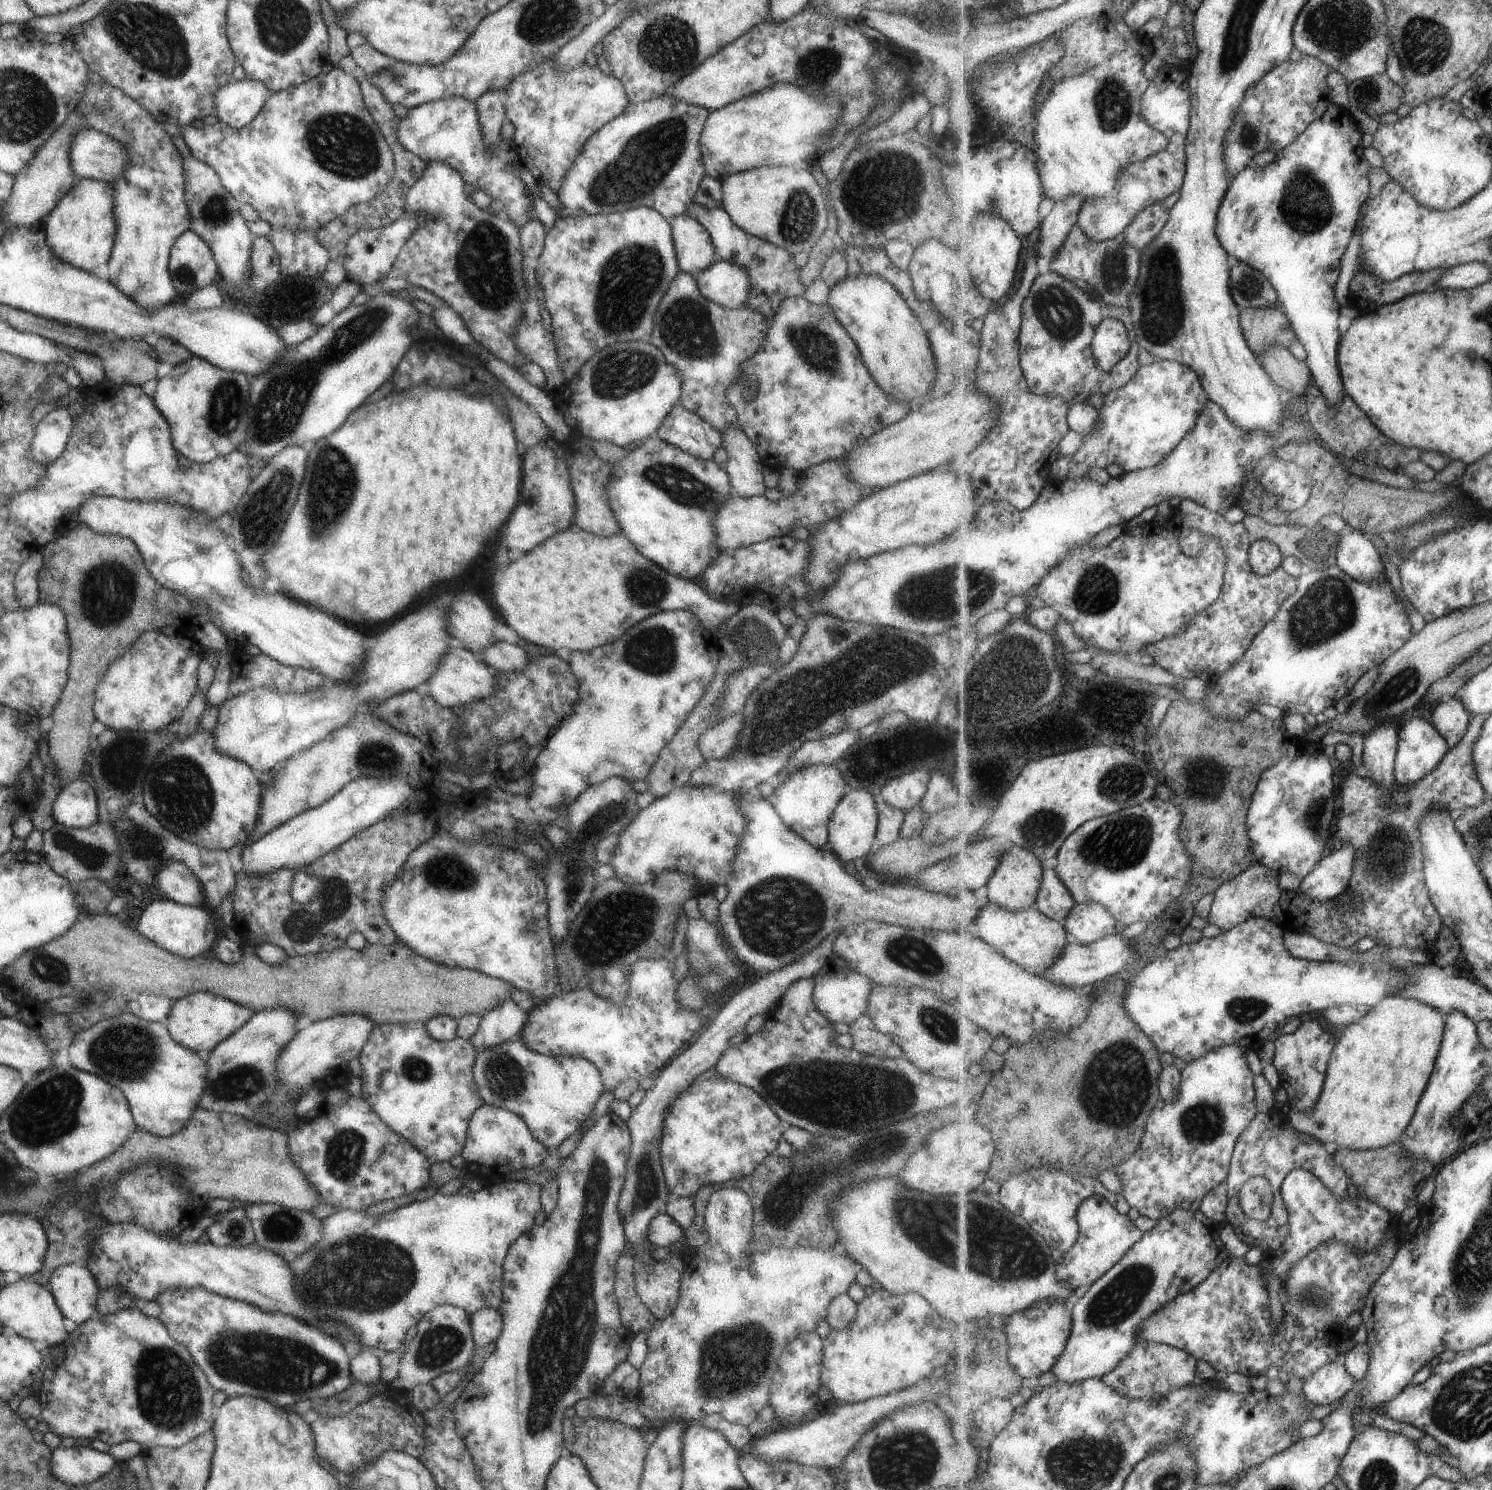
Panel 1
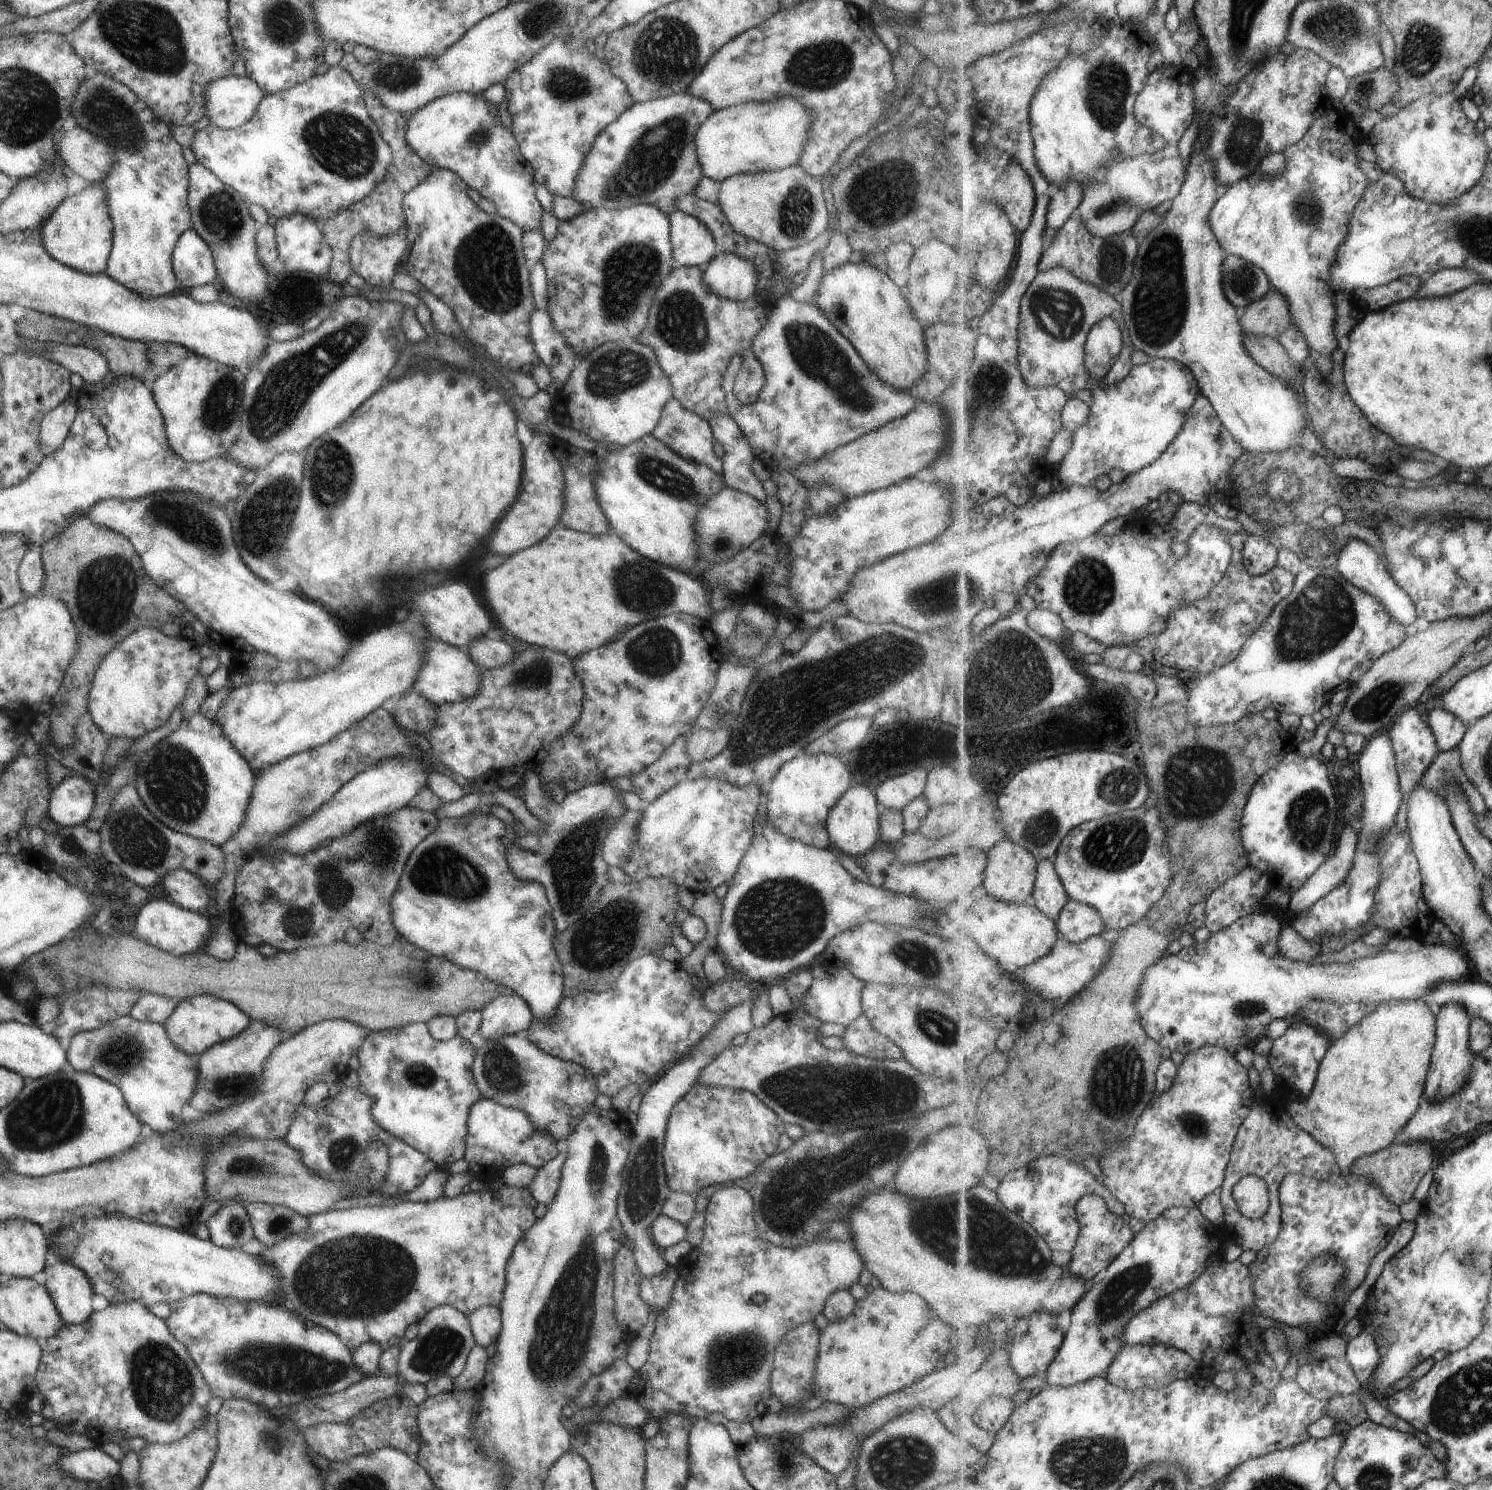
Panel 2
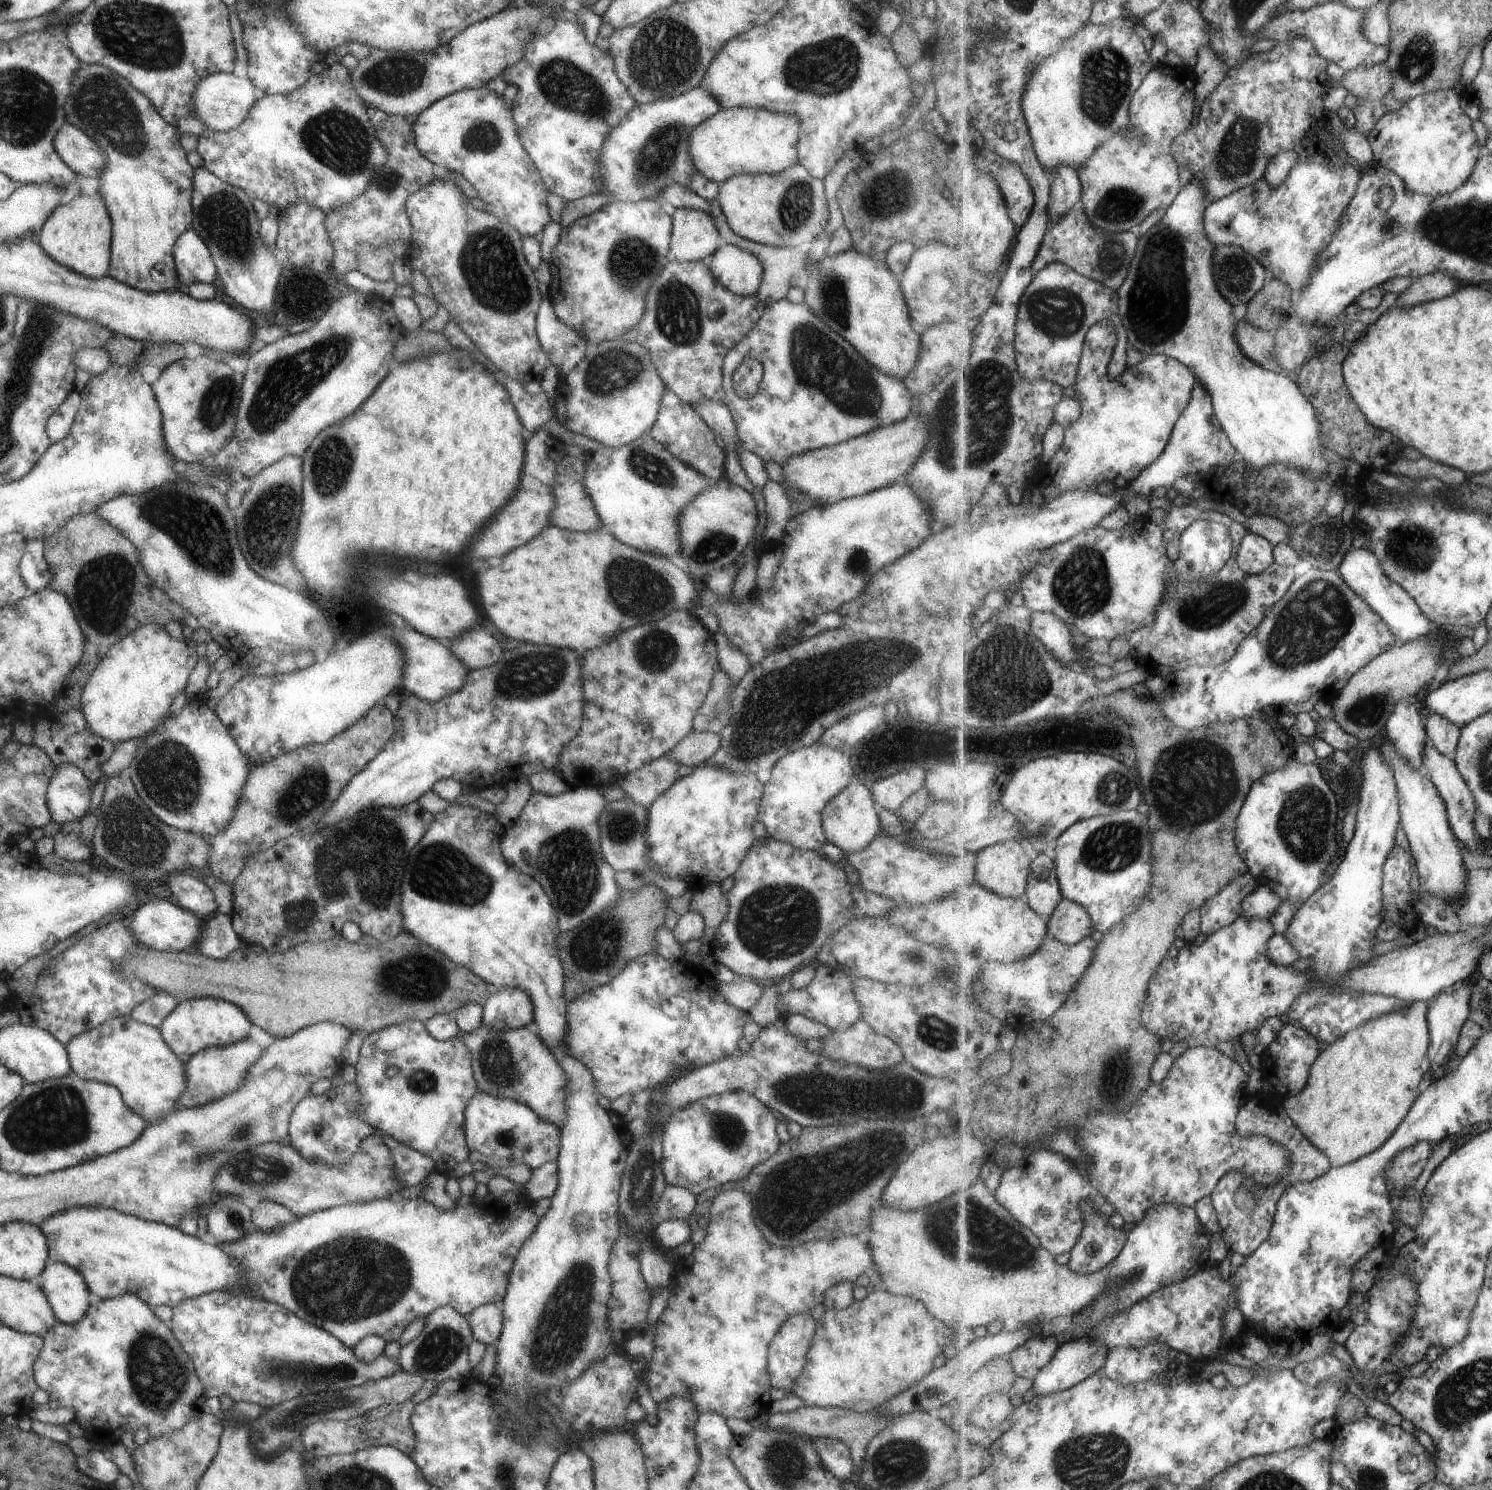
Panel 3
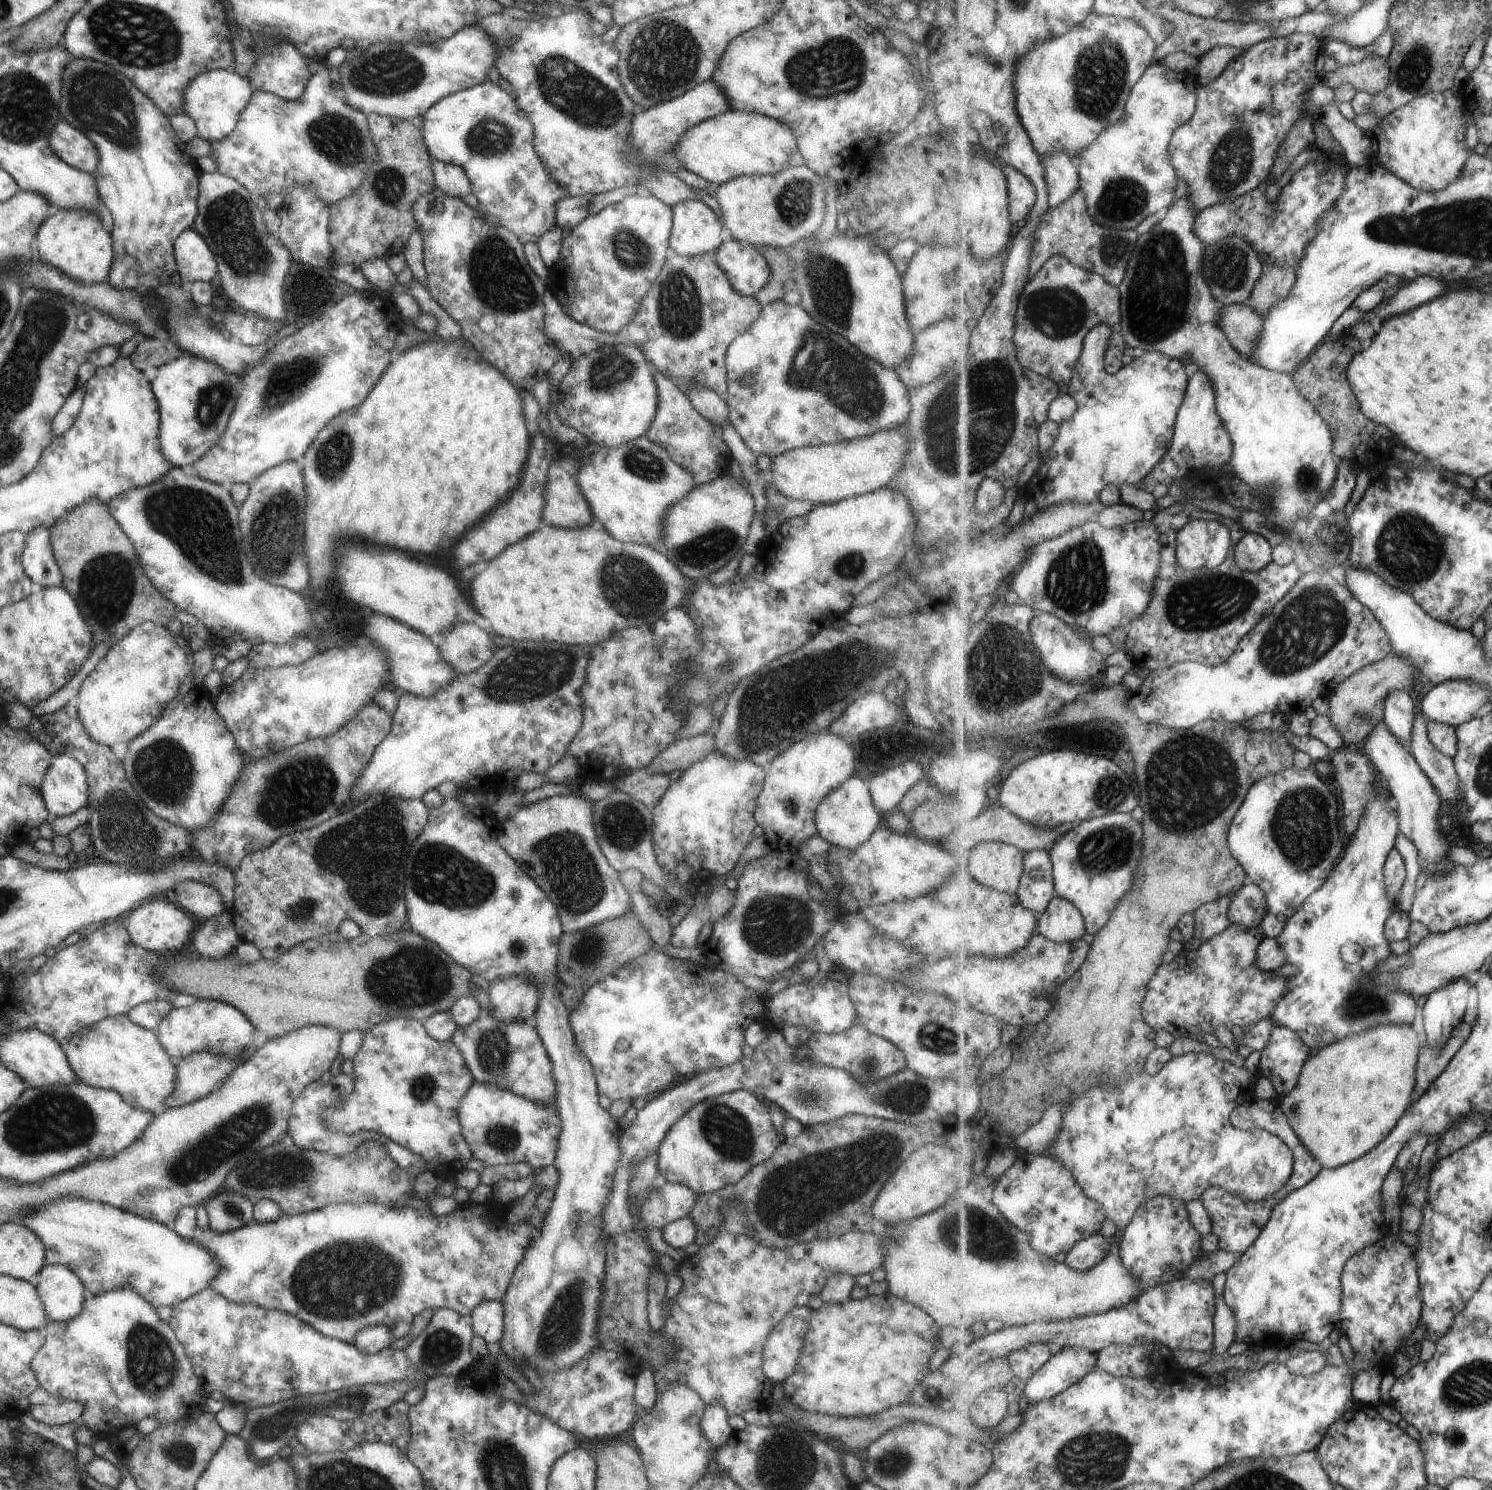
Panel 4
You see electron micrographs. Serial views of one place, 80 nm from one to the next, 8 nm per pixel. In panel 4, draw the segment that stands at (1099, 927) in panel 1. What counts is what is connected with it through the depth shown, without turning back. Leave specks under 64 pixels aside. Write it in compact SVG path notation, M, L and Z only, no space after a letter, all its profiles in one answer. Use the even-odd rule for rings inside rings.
M1055 896L1055 898L1051 900L1051 904L1047 906L1045 912L1037 914L1037 920L1039 920L1037 933L1055 943L1077 942L1077 940L1082 940L1085 934L1088 934L1086 930L1086 920L1083 918L1083 914L1079 912L1079 908L1077 908L1073 902L1059 896Z

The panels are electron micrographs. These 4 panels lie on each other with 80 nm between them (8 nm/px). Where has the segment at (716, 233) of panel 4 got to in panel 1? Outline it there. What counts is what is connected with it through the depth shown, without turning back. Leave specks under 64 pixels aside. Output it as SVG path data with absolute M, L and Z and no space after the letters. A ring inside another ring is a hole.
M685 213L671 219L670 235L679 271L695 274L714 261L714 246L708 232Z

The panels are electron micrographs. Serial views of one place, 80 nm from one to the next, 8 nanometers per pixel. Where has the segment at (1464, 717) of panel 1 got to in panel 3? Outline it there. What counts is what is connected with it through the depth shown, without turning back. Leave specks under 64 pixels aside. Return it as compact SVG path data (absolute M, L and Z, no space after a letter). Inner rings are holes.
M1430 713L1426 719L1428 740L1448 758L1457 757L1462 728L1443 716Z

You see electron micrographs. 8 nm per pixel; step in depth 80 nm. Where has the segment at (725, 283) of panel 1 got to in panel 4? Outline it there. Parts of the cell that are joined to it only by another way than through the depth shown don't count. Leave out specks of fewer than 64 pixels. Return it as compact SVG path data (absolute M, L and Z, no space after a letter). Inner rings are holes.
M725 238L714 254L715 262L738 294L753 297L767 284L769 266L755 246Z

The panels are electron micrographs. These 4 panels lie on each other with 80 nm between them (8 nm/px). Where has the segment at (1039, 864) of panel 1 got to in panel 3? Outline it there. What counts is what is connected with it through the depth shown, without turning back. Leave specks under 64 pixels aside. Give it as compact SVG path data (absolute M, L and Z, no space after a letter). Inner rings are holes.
M1005 842L977 851L976 882L1003 897L1025 898L1031 858L1022 842Z

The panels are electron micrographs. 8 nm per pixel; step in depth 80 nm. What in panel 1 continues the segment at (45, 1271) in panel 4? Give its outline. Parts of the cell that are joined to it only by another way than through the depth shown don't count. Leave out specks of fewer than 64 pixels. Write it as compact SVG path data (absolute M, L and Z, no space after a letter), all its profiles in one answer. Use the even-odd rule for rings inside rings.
M81 1263L57 1266L49 1275L46 1289L63 1317L80 1325L94 1313L98 1286Z

